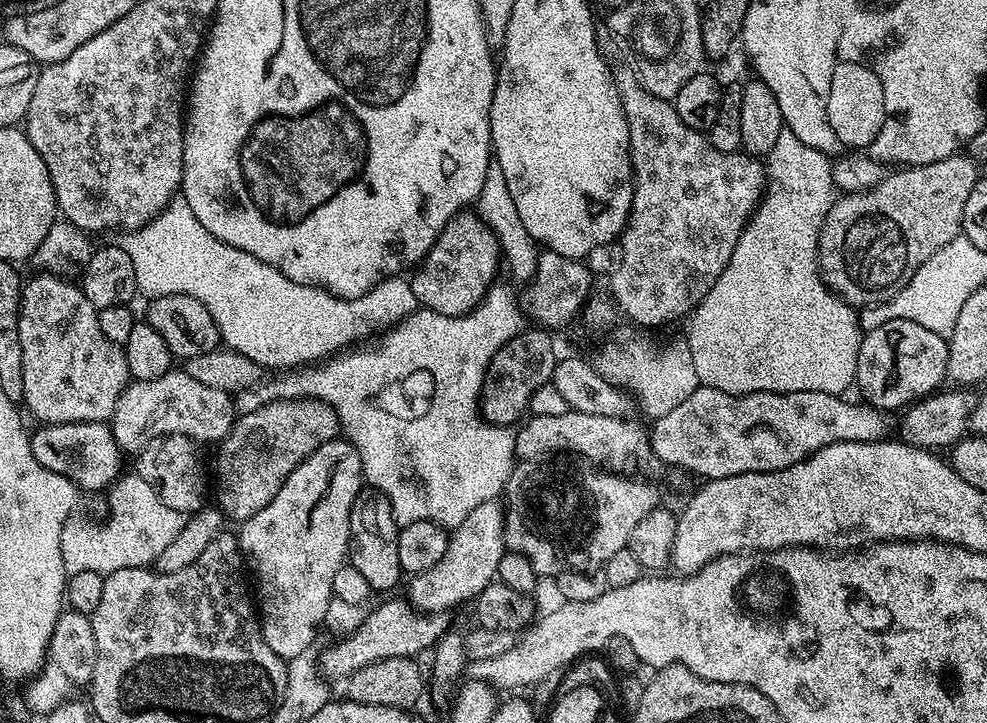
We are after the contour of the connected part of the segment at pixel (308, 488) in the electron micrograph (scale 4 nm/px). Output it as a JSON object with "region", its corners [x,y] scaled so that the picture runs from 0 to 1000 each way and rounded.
{"region":[[[341,606],[318,622],[318,628],[314,628],[314,633],[305,639],[294,661],[290,661],[286,678],[278,683],[273,697],[242,726],[243,762],[257,798],[258,812],[259,808],[263,812],[261,830],[265,837],[270,893],[274,893],[274,899],[278,899],[278,905],[282,905],[289,916],[313,900],[320,885],[320,873],[325,873],[330,855],[330,838],[334,838],[337,827],[338,794],[349,784],[355,763],[355,705],[366,679],[367,649],[363,622],[352,607]]]}

